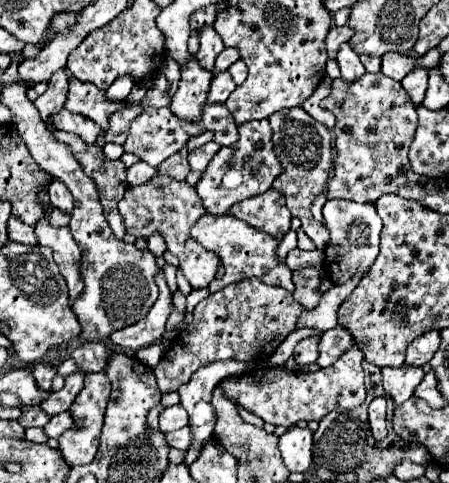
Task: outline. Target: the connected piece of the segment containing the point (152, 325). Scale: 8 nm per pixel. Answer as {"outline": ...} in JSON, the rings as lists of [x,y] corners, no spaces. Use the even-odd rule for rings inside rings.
{"outline":[[[156,257],[156,261],[160,265],[160,275],[156,275],[156,283],[160,287],[158,301],[154,303],[154,307],[148,311],[148,315],[144,319],[136,321],[134,325],[128,325],[120,331],[114,331],[109,337],[113,345],[130,351],[138,351],[142,347],[156,343],[162,337],[166,321],[172,313],[172,293],[162,275],[162,267],[166,261],[164,261],[164,257]]]}

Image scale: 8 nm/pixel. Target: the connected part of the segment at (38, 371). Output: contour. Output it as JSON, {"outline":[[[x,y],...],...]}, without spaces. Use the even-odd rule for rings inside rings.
{"outline":[[[36,363],[32,367],[32,375],[34,375],[34,381],[40,391],[50,391],[56,371],[52,371],[52,365],[48,365],[48,363]]]}

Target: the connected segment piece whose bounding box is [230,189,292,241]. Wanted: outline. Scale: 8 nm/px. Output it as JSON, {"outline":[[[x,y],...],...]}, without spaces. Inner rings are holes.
{"outline":[[[268,189],[266,193],[260,193],[252,199],[244,199],[244,203],[236,203],[230,215],[244,219],[246,223],[266,231],[279,241],[290,229],[292,217],[284,205],[284,197],[274,189]]]}

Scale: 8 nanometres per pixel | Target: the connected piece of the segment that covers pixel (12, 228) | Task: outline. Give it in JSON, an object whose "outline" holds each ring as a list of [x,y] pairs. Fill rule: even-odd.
{"outline":[[[10,217],[8,221],[8,241],[10,243],[24,243],[24,245],[36,245],[36,235],[30,225],[20,223],[20,219]]]}

